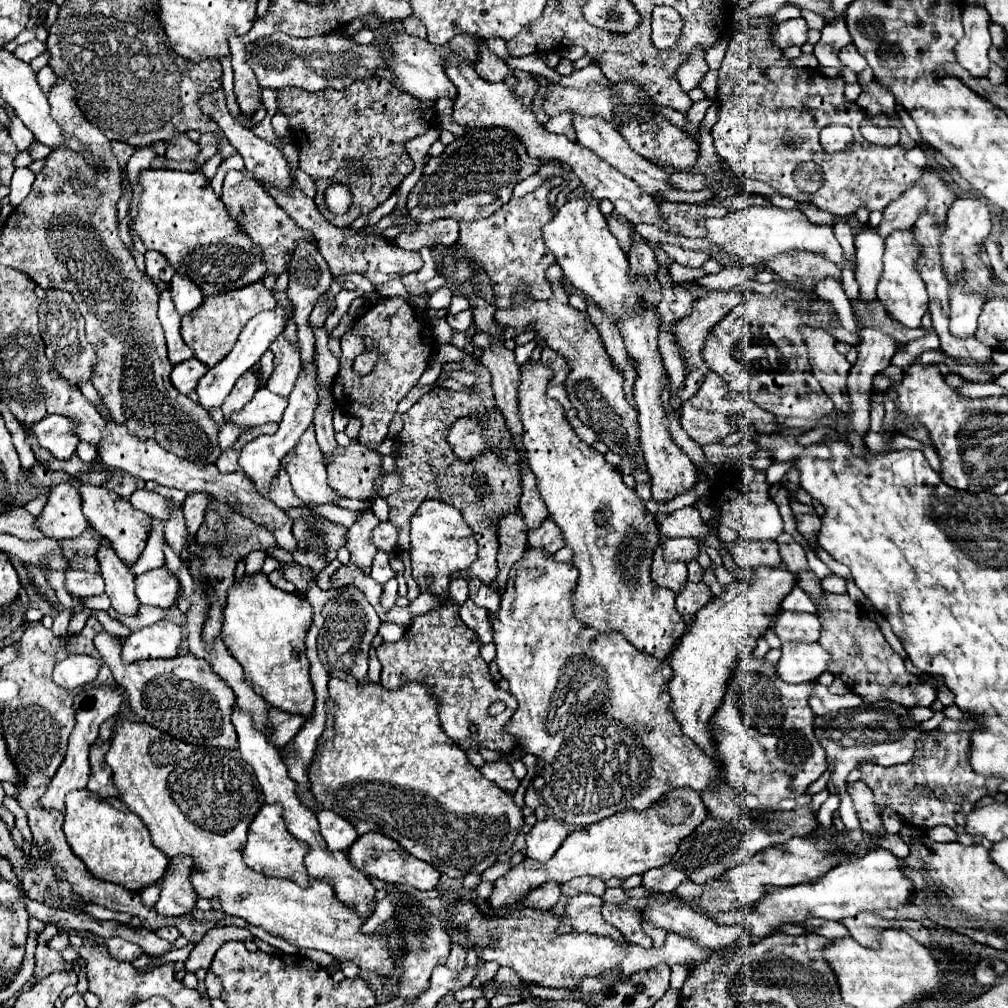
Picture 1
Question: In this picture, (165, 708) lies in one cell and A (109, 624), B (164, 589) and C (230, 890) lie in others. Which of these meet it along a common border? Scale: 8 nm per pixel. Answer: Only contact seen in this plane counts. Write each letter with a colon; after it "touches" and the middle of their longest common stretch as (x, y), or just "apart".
A: touches (113, 634)
B: apart
C: touches (181, 739)

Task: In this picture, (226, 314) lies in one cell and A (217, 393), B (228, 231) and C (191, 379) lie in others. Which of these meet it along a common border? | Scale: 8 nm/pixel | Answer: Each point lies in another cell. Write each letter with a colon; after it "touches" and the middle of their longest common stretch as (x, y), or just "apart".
A: touches (240, 332)
B: touches (234, 290)
C: touches (201, 362)

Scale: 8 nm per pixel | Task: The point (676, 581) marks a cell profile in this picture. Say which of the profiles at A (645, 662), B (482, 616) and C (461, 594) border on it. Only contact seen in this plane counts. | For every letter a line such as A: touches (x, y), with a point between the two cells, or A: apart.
A: apart
B: apart
C: apart

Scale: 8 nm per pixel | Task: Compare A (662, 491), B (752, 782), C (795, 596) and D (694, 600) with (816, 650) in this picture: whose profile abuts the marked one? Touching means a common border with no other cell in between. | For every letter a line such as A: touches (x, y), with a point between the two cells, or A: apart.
A: apart
B: touches (788, 682)
C: apart
D: apart

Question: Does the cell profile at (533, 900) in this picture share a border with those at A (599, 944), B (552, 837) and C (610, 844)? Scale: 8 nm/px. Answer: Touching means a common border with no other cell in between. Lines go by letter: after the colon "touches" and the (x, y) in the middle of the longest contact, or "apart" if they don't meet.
A: touches (535, 907)
B: apart
C: touches (540, 885)

